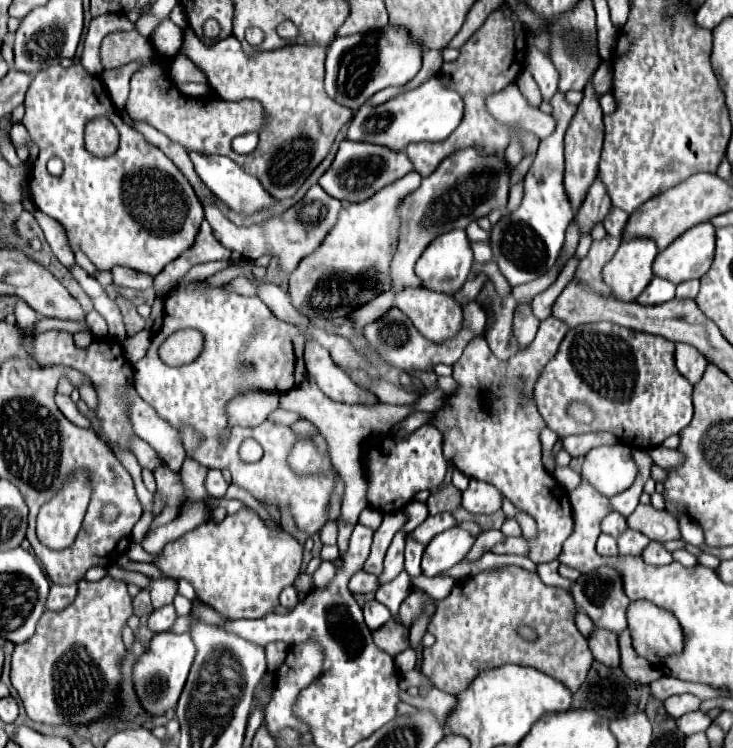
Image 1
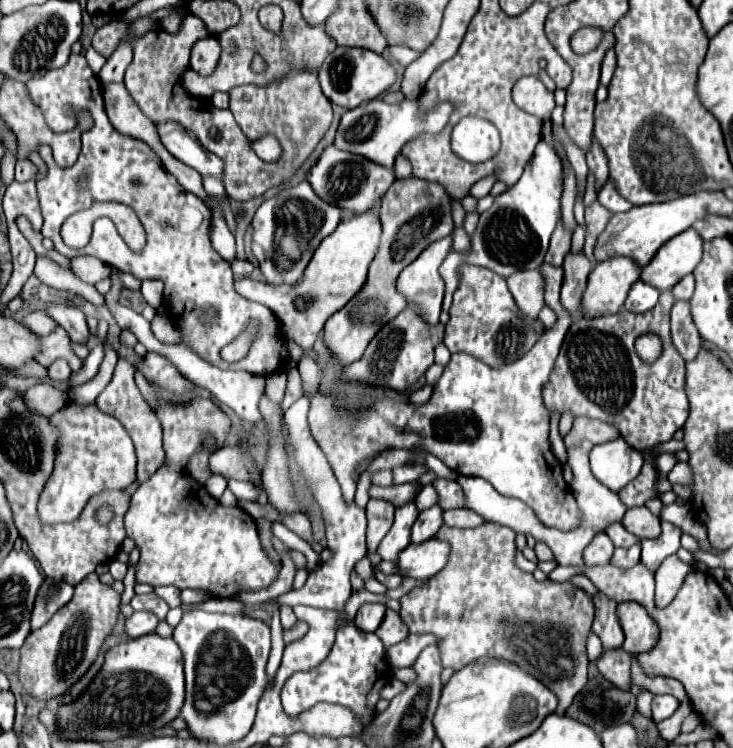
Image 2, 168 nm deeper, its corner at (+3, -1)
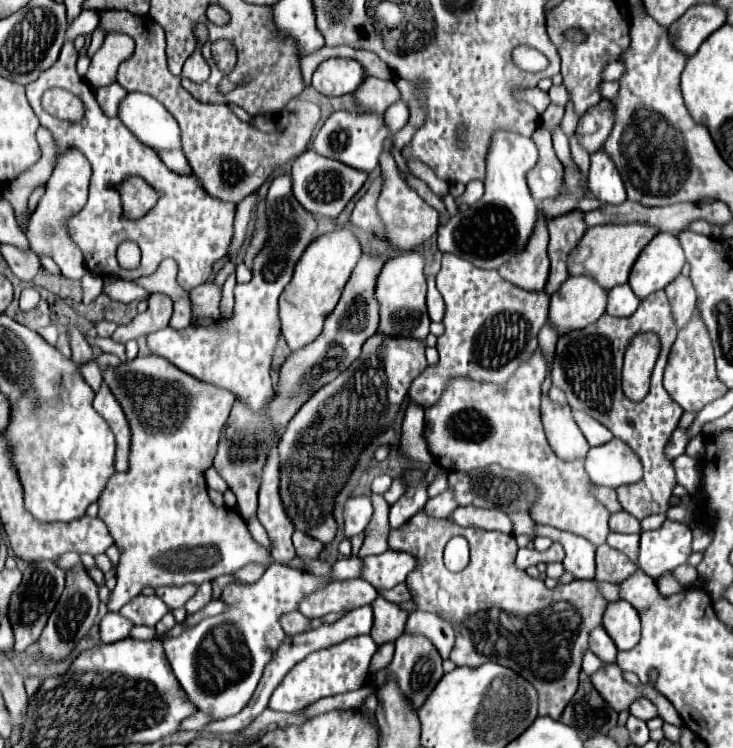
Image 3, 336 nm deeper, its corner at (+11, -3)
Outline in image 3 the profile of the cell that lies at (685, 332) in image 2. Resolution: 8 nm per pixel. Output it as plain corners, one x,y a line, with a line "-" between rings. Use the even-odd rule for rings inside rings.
680,274
664,290
666,290
666,296
668,296
670,306
672,306
672,316
674,316
676,328
682,330
690,322
692,312
696,308
696,292
694,292
694,286
692,286
690,278
686,278
686,276

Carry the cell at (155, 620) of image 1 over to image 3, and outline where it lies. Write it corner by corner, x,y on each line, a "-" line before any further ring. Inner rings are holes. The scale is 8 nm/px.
108,612
100,622
102,642
110,644
110,642
116,642
116,640
124,640
124,638
130,636
132,628
134,628
134,624
128,622
128,618
120,616
118,612

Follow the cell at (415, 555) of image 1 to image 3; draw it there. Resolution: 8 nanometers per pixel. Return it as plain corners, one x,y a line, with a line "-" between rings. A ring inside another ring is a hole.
446,490
446,492
438,494
436,498
430,498
424,506
424,512
432,518
448,518
454,508
456,508
456,500
452,498
452,492

